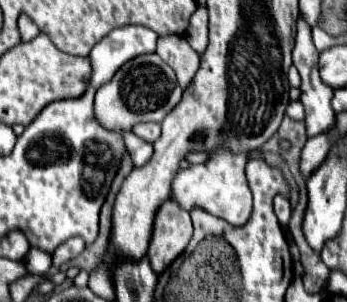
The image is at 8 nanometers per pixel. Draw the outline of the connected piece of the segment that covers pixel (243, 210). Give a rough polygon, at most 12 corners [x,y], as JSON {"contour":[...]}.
{"contour":[[246,153],[182,169],[172,199],[240,227],[252,213]]}

